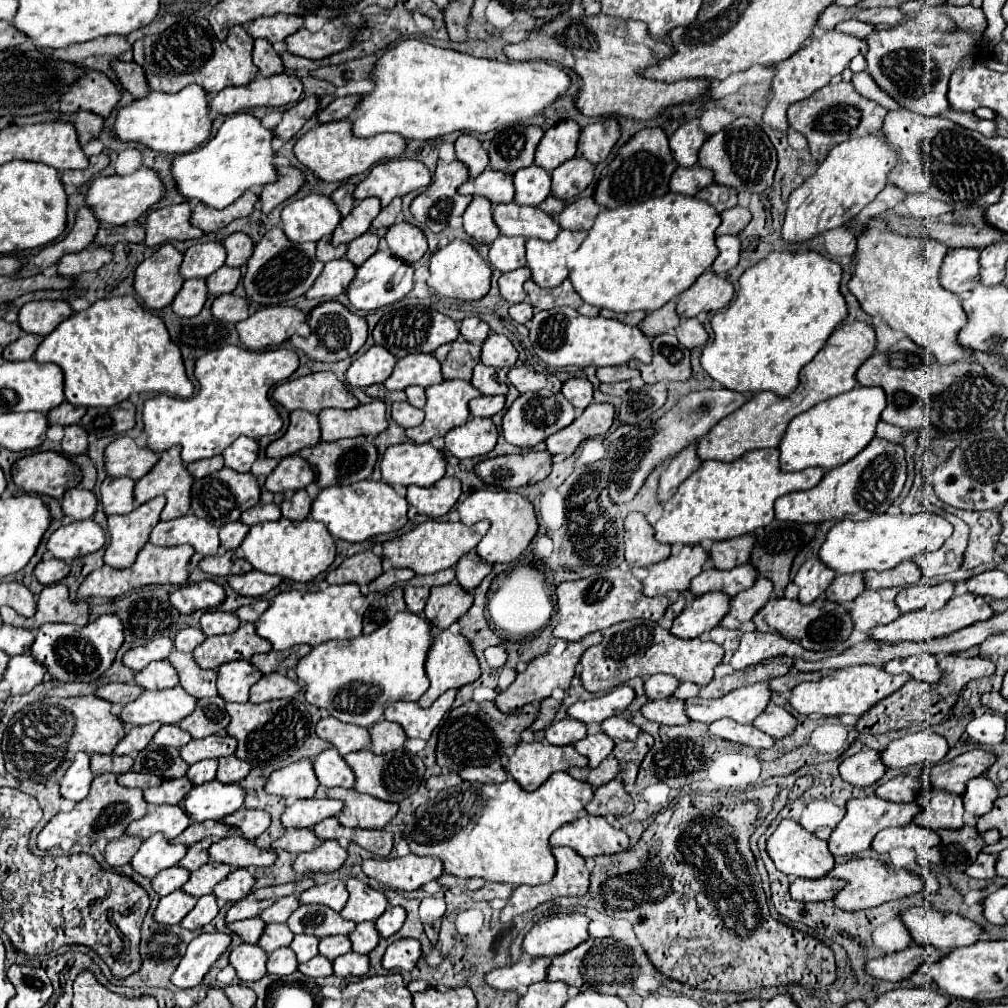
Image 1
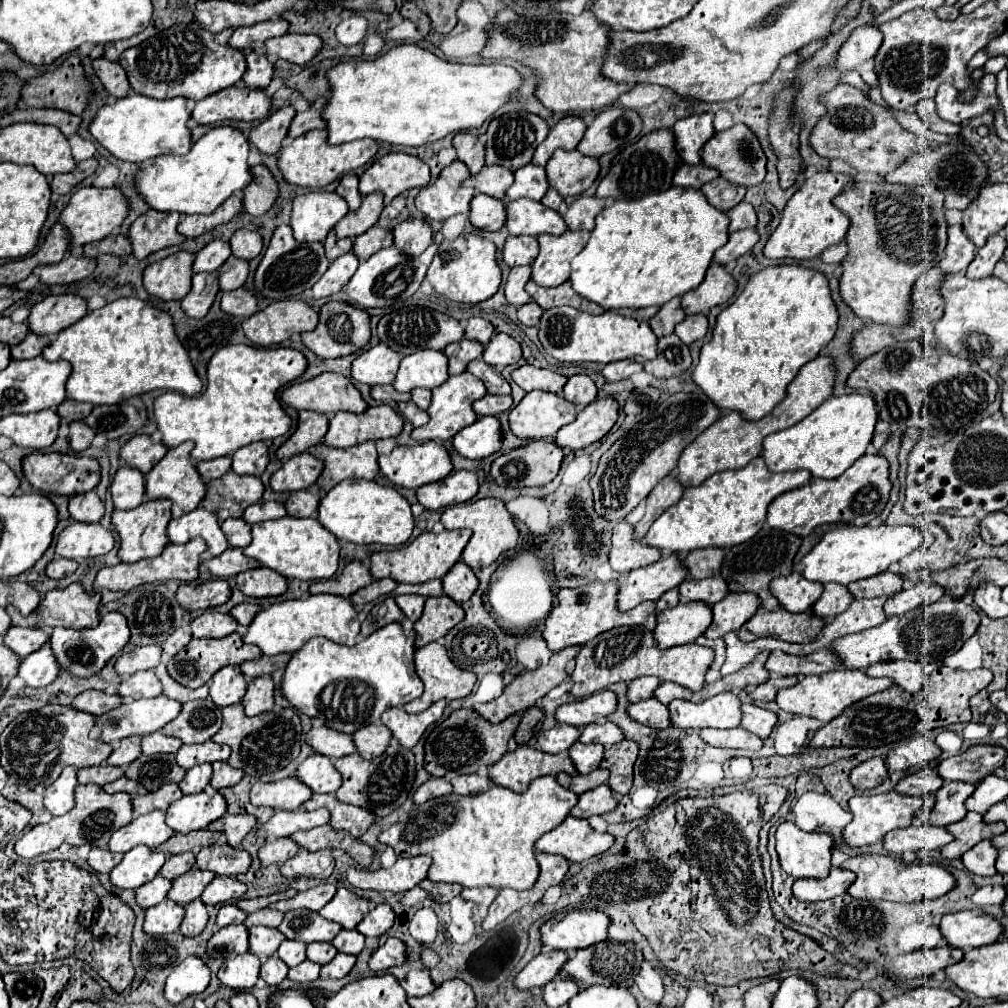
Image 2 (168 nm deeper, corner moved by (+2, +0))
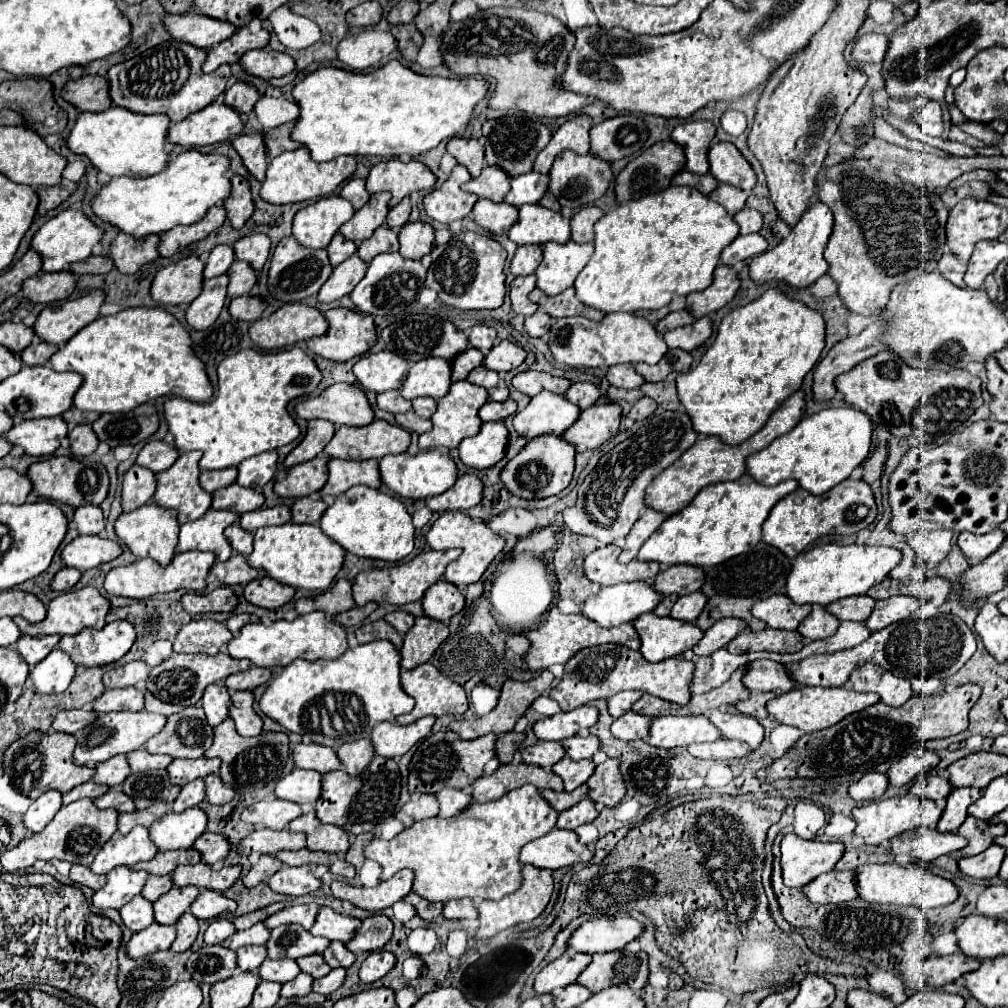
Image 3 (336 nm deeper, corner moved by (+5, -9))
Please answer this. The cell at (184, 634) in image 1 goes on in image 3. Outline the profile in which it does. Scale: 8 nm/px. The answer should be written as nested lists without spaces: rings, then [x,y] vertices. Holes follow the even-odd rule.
[[[170,640],[154,642],[154,644],[146,650],[146,664],[158,666],[158,664],[164,662],[166,658],[170,658],[172,654],[174,654],[174,650],[172,650],[172,642],[170,642]]]

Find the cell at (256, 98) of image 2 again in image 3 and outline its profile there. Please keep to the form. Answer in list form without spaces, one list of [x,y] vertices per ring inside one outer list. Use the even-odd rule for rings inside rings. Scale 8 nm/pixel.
[[[212,102],[208,108],[190,114],[168,130],[168,140],[180,146],[206,146],[238,136],[246,126],[244,116],[222,102]]]

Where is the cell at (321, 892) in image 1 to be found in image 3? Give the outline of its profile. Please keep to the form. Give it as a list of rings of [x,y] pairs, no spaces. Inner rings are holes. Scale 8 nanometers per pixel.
[[[296,904],[296,906],[288,906],[288,908],[284,908],[284,910],[268,916],[264,920],[264,924],[268,928],[276,928],[276,926],[294,922],[294,924],[302,924],[306,930],[310,930],[312,924],[314,924],[314,918],[318,914],[318,910],[320,910],[320,906],[316,906],[316,904]]]

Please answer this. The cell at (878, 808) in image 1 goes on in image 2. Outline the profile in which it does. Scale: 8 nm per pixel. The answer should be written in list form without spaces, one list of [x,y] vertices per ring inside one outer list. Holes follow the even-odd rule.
[[[889,791],[883,795],[855,795],[849,801],[849,809],[853,813],[853,821],[845,827],[843,839],[851,847],[861,847],[861,845],[871,845],[879,839],[883,839],[885,833],[901,827],[909,827],[915,813],[925,805],[925,797],[913,797],[913,795],[903,795],[897,791]]]

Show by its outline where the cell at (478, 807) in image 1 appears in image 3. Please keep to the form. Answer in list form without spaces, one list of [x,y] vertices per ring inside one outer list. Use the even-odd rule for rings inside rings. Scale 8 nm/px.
[[[520,786],[512,792],[508,792],[506,796],[502,796],[500,800],[492,800],[486,804],[478,804],[472,802],[466,810],[462,810],[460,814],[452,816],[452,818],[428,818],[424,822],[414,822],[410,828],[402,830],[398,836],[394,836],[392,840],[384,840],[384,838],[374,838],[366,850],[364,856],[370,860],[376,860],[378,864],[382,864],[382,880],[392,878],[394,872],[402,870],[402,868],[412,868],[416,874],[414,880],[414,892],[430,902],[446,902],[446,900],[454,900],[454,898],[472,898],[472,900],[500,900],[506,894],[516,892],[516,888],[522,886],[522,864],[520,864],[520,848],[544,834],[548,834],[554,826],[556,826],[556,818],[558,812],[552,810],[552,806],[548,806],[548,802],[544,802],[540,790],[536,790],[536,786]]]

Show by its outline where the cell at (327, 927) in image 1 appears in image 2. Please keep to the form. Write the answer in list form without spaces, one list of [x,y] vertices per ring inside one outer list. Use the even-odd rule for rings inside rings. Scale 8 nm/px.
[[[295,909],[283,917],[277,929],[285,935],[285,939],[295,939],[307,945],[313,941],[331,941],[341,931],[341,925],[319,917],[319,913]]]

